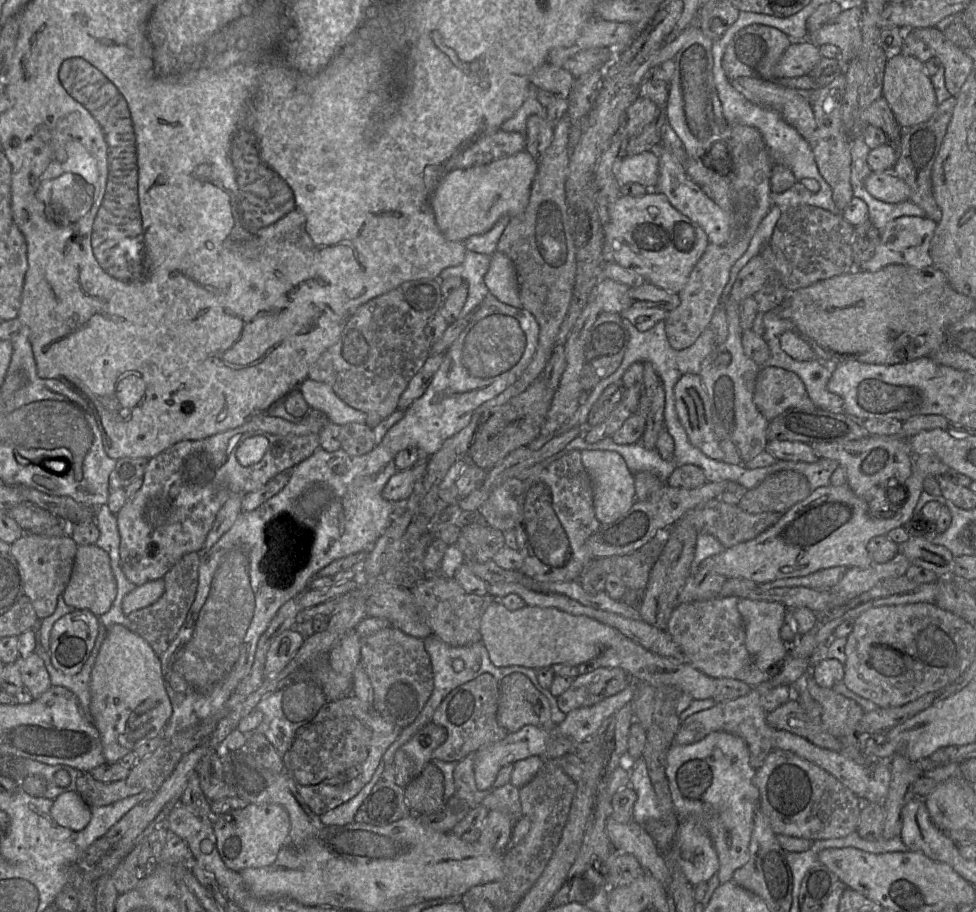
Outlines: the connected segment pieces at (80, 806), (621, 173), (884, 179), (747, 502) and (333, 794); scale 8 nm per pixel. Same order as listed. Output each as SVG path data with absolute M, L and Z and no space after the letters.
M76 791L56 797L50 814L58 825L73 831L82 831L91 820L91 808Z
M656 151L624 157L616 167L619 185L639 183L648 190L656 188L659 177L659 158Z
M871 172L864 185L874 198L886 203L906 201L910 196L908 185L892 172Z
M786 470L767 477L761 484L747 490L738 506L750 513L785 513L807 498L811 489L807 478L795 471Z
M354 695L327 701L312 721L298 728L298 735L282 758L283 763L291 772L303 801L314 814L321 816L359 793L372 778L388 746L394 743L402 730L403 728L386 721L374 708L369 709Z

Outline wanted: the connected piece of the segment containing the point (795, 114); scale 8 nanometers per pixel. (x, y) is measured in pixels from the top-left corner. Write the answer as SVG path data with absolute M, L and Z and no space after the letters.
M840 73L827 86L813 90L786 88L773 80L747 76L730 80L730 84L750 102L777 111L808 142L818 170L831 187L833 200L841 213L853 198L850 184L850 136L845 132L841 118L846 85L844 73Z

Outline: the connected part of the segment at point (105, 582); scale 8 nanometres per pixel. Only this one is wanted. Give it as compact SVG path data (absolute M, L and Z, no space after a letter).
M96 544L79 546L69 583L61 595L64 602L75 609L89 610L99 617L111 608L116 594L117 585L108 553Z

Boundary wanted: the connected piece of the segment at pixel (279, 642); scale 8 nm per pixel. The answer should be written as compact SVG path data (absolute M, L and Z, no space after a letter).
M294 629L280 633L271 643L265 661L264 678L274 676L290 662L304 641L304 637Z

